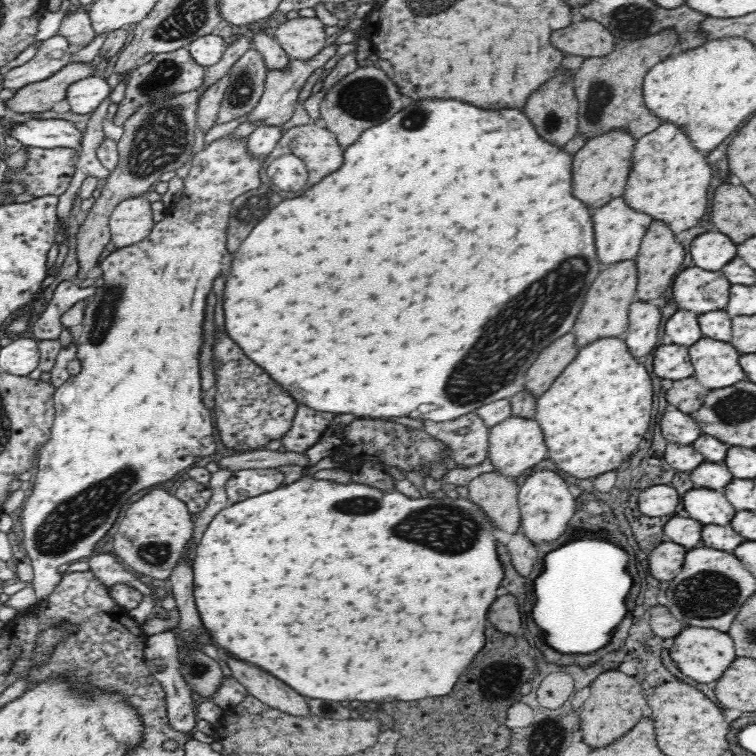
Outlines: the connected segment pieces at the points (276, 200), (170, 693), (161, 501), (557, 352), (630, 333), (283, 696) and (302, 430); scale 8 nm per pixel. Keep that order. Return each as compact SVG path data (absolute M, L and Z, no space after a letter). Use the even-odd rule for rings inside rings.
M262 184L260 187L244 192L232 200L226 228L226 248L228 252L236 252L240 242L252 232L252 228L264 220L264 216L282 202L282 195L276 190Z
M172 631L164 632L164 634L156 634L150 636L146 641L145 663L156 680L161 682L164 687L167 700L167 717L172 728L177 731L191 734L196 728L197 709L192 704L192 696L190 689L186 685L186 681L180 675L180 661L178 661L178 646L176 638Z
M152 490L124 510L124 518L120 520L112 542L114 554L136 574L166 580L178 564L184 546L193 538L194 517L188 505L175 498L173 491Z
M574 333L566 334L549 344L528 368L524 378L524 392L536 398L550 389L560 374L576 359L578 347Z
M634 301L629 306L628 326L622 336L634 358L646 357L658 344L660 308L649 302Z
M228 657L226 664L230 667L235 679L244 685L249 694L269 707L292 716L307 717L312 715L306 698L296 694L282 680L278 680L278 678L266 674L264 670L252 666L252 664L246 664L242 660Z
M306 405L297 408L294 424L281 440L288 450L288 456L291 456L290 465L307 466L308 458L304 452L320 440L334 417L334 414L314 411Z

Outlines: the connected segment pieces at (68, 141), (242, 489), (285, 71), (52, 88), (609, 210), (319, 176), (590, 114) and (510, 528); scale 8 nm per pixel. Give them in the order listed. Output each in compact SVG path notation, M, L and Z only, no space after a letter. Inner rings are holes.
M60 118L30 119L25 123L14 123L7 134L23 147L78 148L82 134L74 124Z
M276 468L246 469L233 472L226 483L226 493L230 504L249 500L256 496L274 492L283 486L284 477Z
M330 45L321 50L317 55L314 55L310 60L302 61L300 59L290 59L288 66L286 68L274 68L270 69L266 80L264 82L264 92L258 101L258 104L252 108L252 110L247 114L248 122L252 123L255 128L258 127L278 127L285 122L288 122L296 108L298 106L298 94L304 85L308 76L320 68L322 65L325 65L334 53L336 52L336 46Z
M68 63L56 74L16 90L8 100L4 100L4 107L13 112L39 113L52 109L56 103L64 102L66 90L70 84L86 78L94 72L94 64Z
M622 197L612 200L598 212L594 212L594 240L596 240L596 256L602 267L620 261L632 260L637 255L642 238L651 225L652 217L640 213L624 203Z
M308 123L307 125L299 125L288 129L280 137L271 154L263 160L262 170L266 170L276 158L286 154L294 154L306 164L308 176L310 176L308 182L312 187L318 184L325 176L336 172L344 163L344 149L339 145L336 135L324 125L317 123Z
M666 29L647 37L622 39L618 41L610 54L603 57L584 59L574 77L574 92L579 102L577 133L586 141L603 135L604 133L622 129L630 133L634 140L656 130L660 124L660 117L656 117L646 105L642 97L643 80L648 71L660 61L666 60L676 52L678 33L674 29Z
M489 471L487 473L483 473L476 478L474 478L469 484L469 496L468 500L470 500L473 504L476 504L484 513L486 513L486 517L490 519L490 523L494 525L494 530L492 530L492 534L496 530L502 530L502 532L508 532L508 534L514 534L520 532L520 511L518 505L518 492L519 486L517 482L510 481L510 479L506 479L506 477L502 477L502 475L496 473L496 471Z

